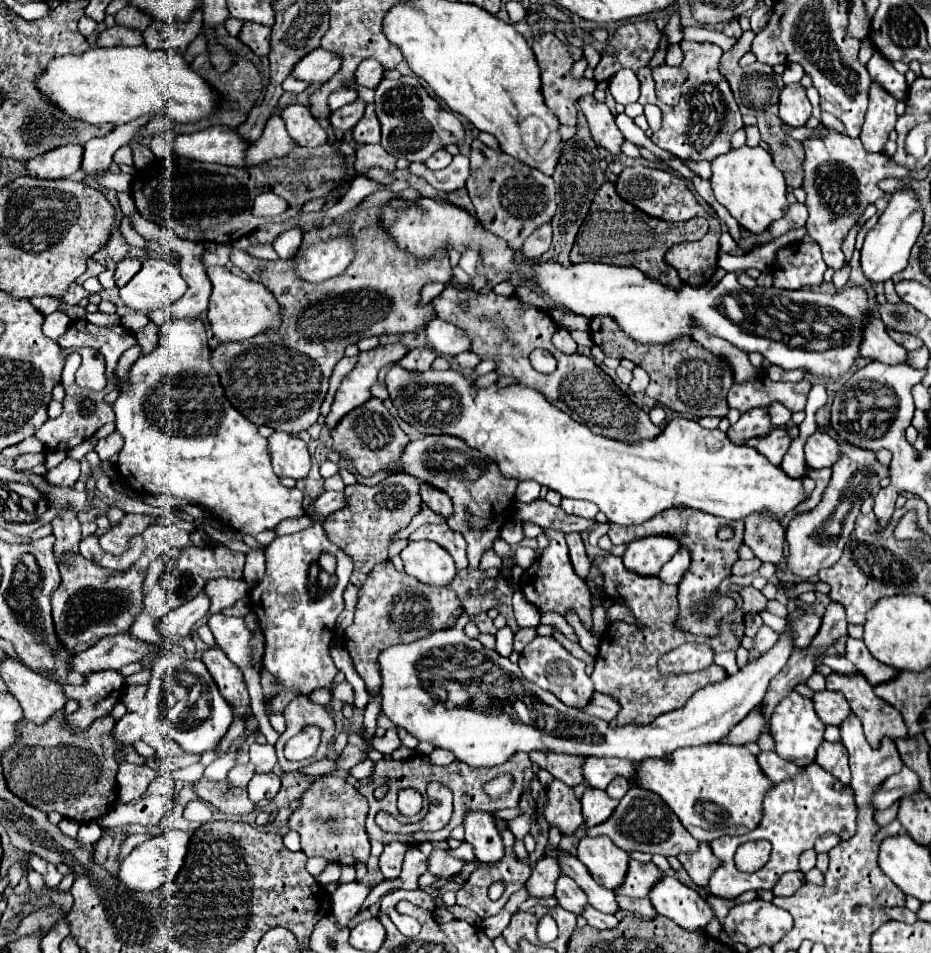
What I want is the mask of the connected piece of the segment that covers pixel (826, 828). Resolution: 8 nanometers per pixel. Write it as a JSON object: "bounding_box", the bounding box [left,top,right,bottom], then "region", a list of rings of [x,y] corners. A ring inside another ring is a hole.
{"bounding_box":[709,762,857,900],"region":[[[817,762],[809,764],[797,778],[785,780],[777,786],[773,786],[765,800],[763,800],[763,820],[761,824],[743,836],[723,836],[713,842],[709,842],[713,854],[723,862],[715,874],[709,880],[709,892],[713,896],[725,898],[725,900],[735,900],[739,894],[747,890],[773,890],[773,886],[779,882],[781,874],[785,872],[797,872],[799,870],[799,856],[813,848],[815,840],[825,834],[825,832],[835,832],[841,836],[841,840],[849,840],[855,834],[855,824],[857,824],[857,806],[853,800],[853,790],[849,786],[843,786],[837,778],[833,778],[829,772],[825,772]],[[747,840],[769,840],[771,842],[771,856],[769,862],[753,872],[753,874],[743,874],[735,868],[733,856],[739,844]]]}

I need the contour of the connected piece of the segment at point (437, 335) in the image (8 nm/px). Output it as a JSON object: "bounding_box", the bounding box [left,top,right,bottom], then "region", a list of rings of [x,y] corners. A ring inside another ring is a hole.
{"bounding_box":[425,318,469,356],"region":[[[433,318],[427,328],[425,328],[425,334],[427,334],[427,342],[433,346],[433,350],[437,350],[439,354],[445,354],[445,356],[457,356],[461,352],[469,352],[469,338],[467,334],[449,324],[449,322],[443,322],[439,318]]]}

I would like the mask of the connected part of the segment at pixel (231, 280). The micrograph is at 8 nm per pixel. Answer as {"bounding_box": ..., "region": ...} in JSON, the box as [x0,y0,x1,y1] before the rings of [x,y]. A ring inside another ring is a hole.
{"bounding_box":[207,266,281,342],"region":[[[223,266],[207,268],[209,280],[213,284],[211,304],[209,304],[209,324],[219,342],[243,342],[255,338],[257,334],[277,330],[281,326],[281,308],[273,294],[249,278],[239,278]]]}

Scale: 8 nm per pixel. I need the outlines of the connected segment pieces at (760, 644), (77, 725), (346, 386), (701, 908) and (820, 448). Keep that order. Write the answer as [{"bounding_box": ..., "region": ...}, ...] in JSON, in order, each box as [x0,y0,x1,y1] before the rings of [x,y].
[{"bounding_box":[747,624,783,662],"region":[[[763,624],[761,630],[757,632],[755,640],[753,640],[753,646],[751,646],[751,650],[749,650],[747,662],[753,662],[753,660],[757,660],[759,656],[767,654],[767,652],[777,644],[777,640],[779,640],[781,634],[783,634],[783,632],[775,632],[775,630],[771,630],[769,626]]]},{"bounding_box":[63,670,125,732],"region":[[[115,670],[93,672],[85,678],[87,682],[83,686],[63,686],[65,696],[79,702],[79,710],[67,716],[67,724],[75,732],[87,728],[95,718],[107,716],[125,688],[125,678]]]},{"bounding_box":[325,342,407,430],"region":[[[401,342],[395,344],[387,344],[387,346],[377,346],[369,352],[361,352],[359,364],[353,368],[353,372],[341,382],[337,394],[335,394],[335,402],[331,406],[331,412],[325,418],[325,424],[329,430],[333,430],[337,426],[337,422],[353,408],[357,408],[359,404],[365,402],[365,398],[371,398],[369,388],[371,384],[377,382],[377,372],[379,368],[387,366],[387,364],[395,364],[399,362],[405,354],[407,354],[407,346]]]},{"bounding_box":[649,878,715,930],"region":[[[661,878],[649,892],[651,904],[661,916],[671,918],[683,930],[705,930],[715,918],[713,908],[695,890],[683,886],[677,878]]]},{"bounding_box":[805,430,839,470],"region":[[[815,430],[807,442],[805,442],[805,460],[807,468],[819,470],[819,468],[829,468],[837,462],[839,458],[839,442],[829,436],[827,432]]]}]

